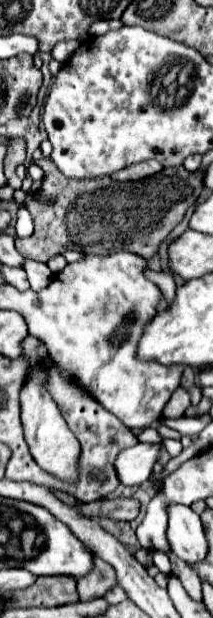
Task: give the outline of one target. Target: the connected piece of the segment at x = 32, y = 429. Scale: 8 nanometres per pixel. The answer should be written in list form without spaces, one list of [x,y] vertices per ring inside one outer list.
[[[28,336],[24,340],[24,356],[30,358],[30,376],[28,382],[24,386],[24,390],[20,392],[20,404],[22,404],[22,424],[24,424],[24,436],[26,442],[30,446],[32,458],[38,462],[40,468],[44,468],[46,472],[58,476],[60,480],[68,480],[68,482],[76,482],[76,458],[80,454],[80,442],[76,440],[76,436],[68,430],[56,402],[52,402],[48,390],[42,388],[44,380],[46,380],[46,372],[42,372],[40,364],[42,360],[48,356],[46,350],[40,346],[40,342],[36,342],[36,338]]]

